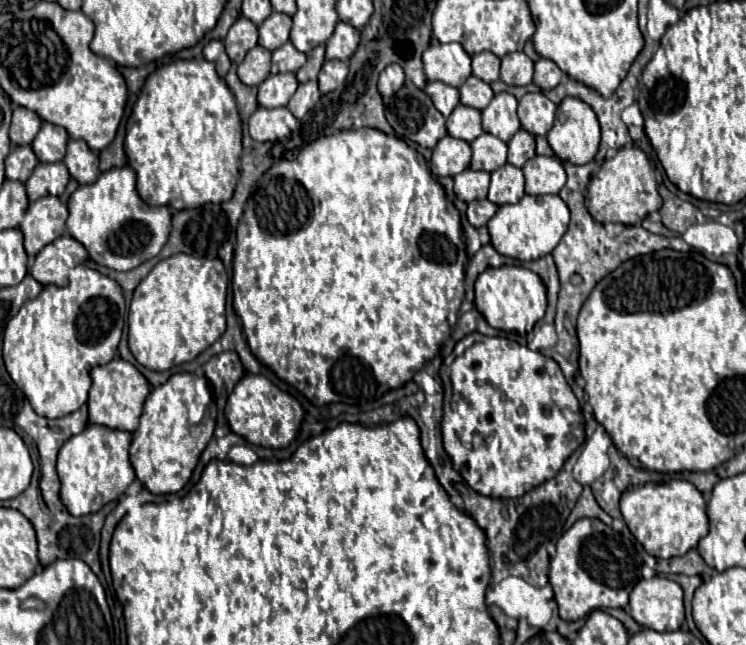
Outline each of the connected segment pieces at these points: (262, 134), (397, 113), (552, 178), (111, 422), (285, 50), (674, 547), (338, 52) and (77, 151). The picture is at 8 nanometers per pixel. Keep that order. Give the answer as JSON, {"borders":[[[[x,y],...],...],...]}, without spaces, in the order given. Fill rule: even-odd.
{"borders":[[[[258,108],[250,116],[250,136],[256,142],[278,142],[300,130],[300,122],[288,108]]],[[[402,86],[392,98],[386,98],[384,114],[396,136],[416,142],[424,148],[434,148],[446,132],[446,118],[434,108],[424,90],[408,90]]],[[[534,156],[524,168],[526,176],[526,194],[558,194],[566,184],[566,170],[558,158],[552,156]]],[[[116,356],[114,360],[110,360],[104,366],[92,368],[90,378],[92,378],[92,388],[90,388],[90,396],[88,396],[90,422],[102,424],[102,426],[108,426],[108,428],[134,432],[138,428],[138,420],[142,416],[144,400],[150,394],[148,380],[138,372],[136,366],[122,360],[120,356]]],[[[286,42],[284,46],[272,52],[272,62],[278,68],[278,72],[296,72],[304,66],[306,54],[296,50],[292,42]]],[[[670,480],[664,484],[640,484],[626,490],[620,498],[620,512],[636,536],[636,540],[658,558],[674,558],[696,548],[698,540],[708,534],[706,500],[698,488],[686,480]]],[[[338,22],[334,34],[326,42],[326,60],[350,60],[356,46],[360,42],[360,32],[354,26],[348,26],[346,22]]],[[[68,140],[64,164],[70,170],[70,176],[76,178],[80,184],[92,184],[100,174],[98,156],[88,148],[84,140]]]]}

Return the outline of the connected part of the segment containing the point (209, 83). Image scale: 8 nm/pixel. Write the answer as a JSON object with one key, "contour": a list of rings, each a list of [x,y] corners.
{"contour":[[[176,60],[154,70],[132,108],[126,126],[124,150],[128,166],[136,172],[136,190],[148,204],[164,204],[176,210],[226,202],[232,198],[236,180],[240,176],[242,156],[242,122],[236,108],[236,98],[226,82],[216,74],[208,60]]]}

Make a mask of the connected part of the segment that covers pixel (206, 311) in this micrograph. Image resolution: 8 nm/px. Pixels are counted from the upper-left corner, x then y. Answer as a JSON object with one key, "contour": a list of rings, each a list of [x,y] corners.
{"contour":[[[174,254],[166,260],[160,260],[134,290],[132,312],[128,314],[128,346],[134,358],[150,370],[168,370],[176,364],[176,358],[180,358],[180,364],[194,360],[226,330],[224,306],[226,306],[228,282],[226,268],[218,258],[208,260],[192,254]]]}

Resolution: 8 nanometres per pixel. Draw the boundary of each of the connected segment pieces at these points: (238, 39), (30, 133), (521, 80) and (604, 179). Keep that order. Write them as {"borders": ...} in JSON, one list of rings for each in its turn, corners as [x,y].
{"borders":[[[[240,16],[228,30],[228,36],[224,38],[226,54],[234,62],[242,62],[246,52],[252,50],[258,44],[258,28],[248,18]]],[[[16,106],[14,108],[14,116],[12,116],[12,126],[10,126],[10,140],[14,146],[22,146],[22,144],[30,144],[34,140],[34,136],[40,130],[40,116],[28,108]]],[[[510,52],[502,58],[500,78],[510,86],[526,86],[532,82],[534,62],[524,52]]],[[[632,146],[620,148],[614,158],[606,160],[602,168],[592,176],[586,196],[588,212],[596,222],[618,222],[618,224],[640,224],[650,212],[658,212],[662,206],[662,198],[658,194],[654,170],[650,166],[648,156]]]]}

